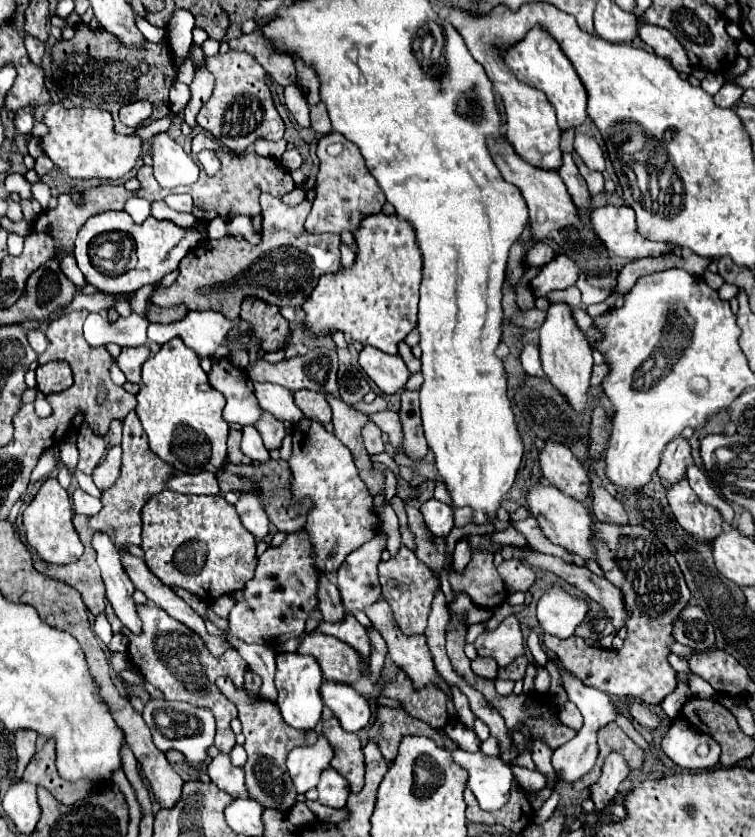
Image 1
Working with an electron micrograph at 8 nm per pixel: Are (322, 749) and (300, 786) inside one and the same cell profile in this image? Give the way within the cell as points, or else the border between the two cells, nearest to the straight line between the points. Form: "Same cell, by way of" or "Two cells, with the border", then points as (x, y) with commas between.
Same cell, by way of (304, 764)

